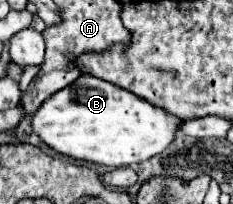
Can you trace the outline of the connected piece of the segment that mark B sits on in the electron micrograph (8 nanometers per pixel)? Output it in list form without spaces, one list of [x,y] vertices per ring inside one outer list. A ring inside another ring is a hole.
[[[81,75],[73,85],[55,93],[33,113],[33,131],[55,151],[69,155],[73,159],[99,163],[107,167],[127,167],[151,159],[153,155],[165,151],[165,147],[175,139],[175,133],[183,121],[163,107],[155,107],[145,99],[139,99],[135,93],[107,83],[103,79]]]

